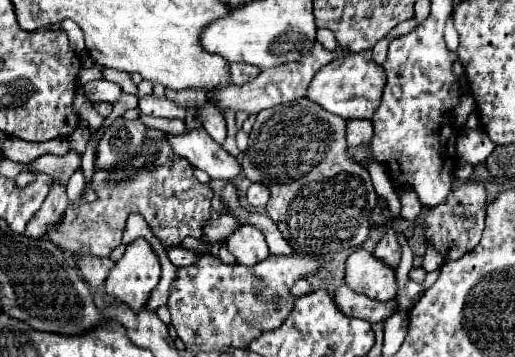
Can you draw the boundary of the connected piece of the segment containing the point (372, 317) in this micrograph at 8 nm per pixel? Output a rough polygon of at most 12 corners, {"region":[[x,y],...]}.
{"region":[[347,285],[333,293],[337,309],[369,323],[395,311],[395,301],[367,299]]}

